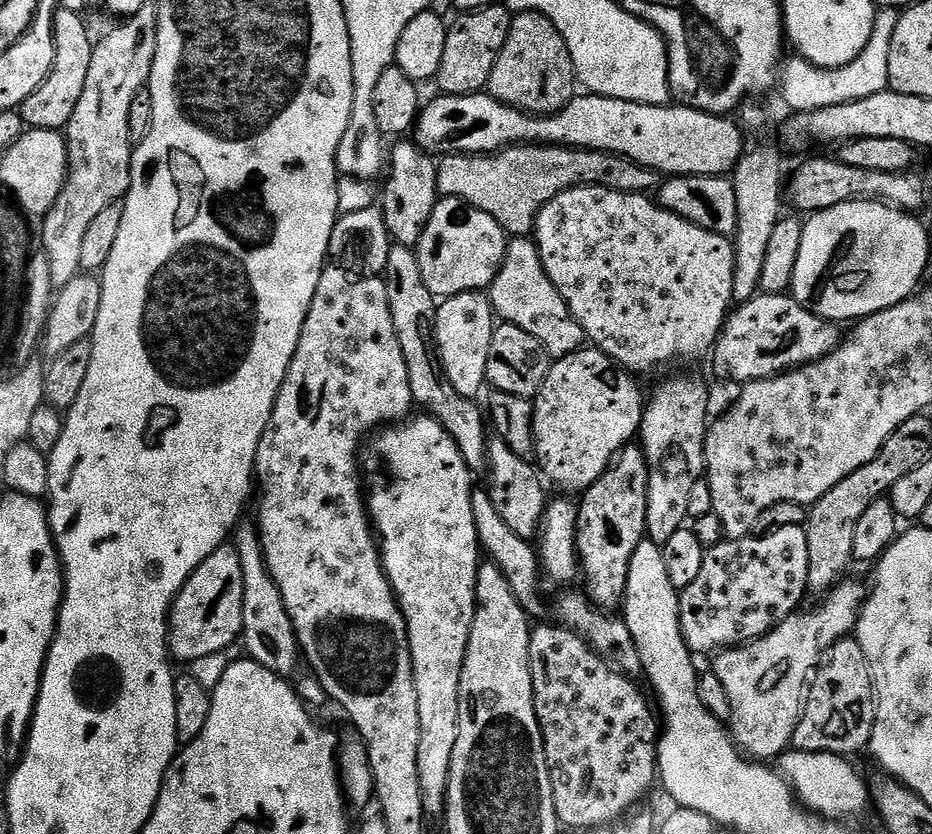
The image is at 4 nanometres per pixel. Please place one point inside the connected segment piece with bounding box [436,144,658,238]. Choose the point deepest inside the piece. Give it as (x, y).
(512, 185)

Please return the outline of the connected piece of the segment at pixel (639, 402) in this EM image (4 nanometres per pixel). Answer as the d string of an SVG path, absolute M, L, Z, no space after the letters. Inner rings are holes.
M585 346L569 356L561 356L549 367L546 382L534 397L534 460L549 485L557 484L564 494L582 494L594 486L602 474L606 474L616 453L637 439L644 417L646 396L640 393L636 380L637 377L627 368L620 367L605 352L591 346Z

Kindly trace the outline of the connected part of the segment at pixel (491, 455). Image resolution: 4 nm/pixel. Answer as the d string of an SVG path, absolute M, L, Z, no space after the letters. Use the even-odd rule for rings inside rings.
M496 438L488 446L487 476L486 490L494 502L495 509L498 510L498 515L506 521L510 530L514 530L514 534L531 541L540 531L540 521L544 518L546 507L546 484L541 473L529 461L518 458L518 454L514 454L514 450L510 450L510 446L506 446L504 440Z

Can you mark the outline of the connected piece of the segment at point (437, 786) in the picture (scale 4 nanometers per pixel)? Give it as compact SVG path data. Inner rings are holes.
M427 414L412 419L381 427L361 447L358 464L366 481L366 507L378 537L384 573L388 575L408 627L414 690L418 690L418 782L422 782L424 811L429 817L440 818L448 794L454 742L458 742L462 666L466 662L466 646L476 613L476 572L482 563L482 549L474 526L472 469L464 461L454 438L446 434L437 420Z

